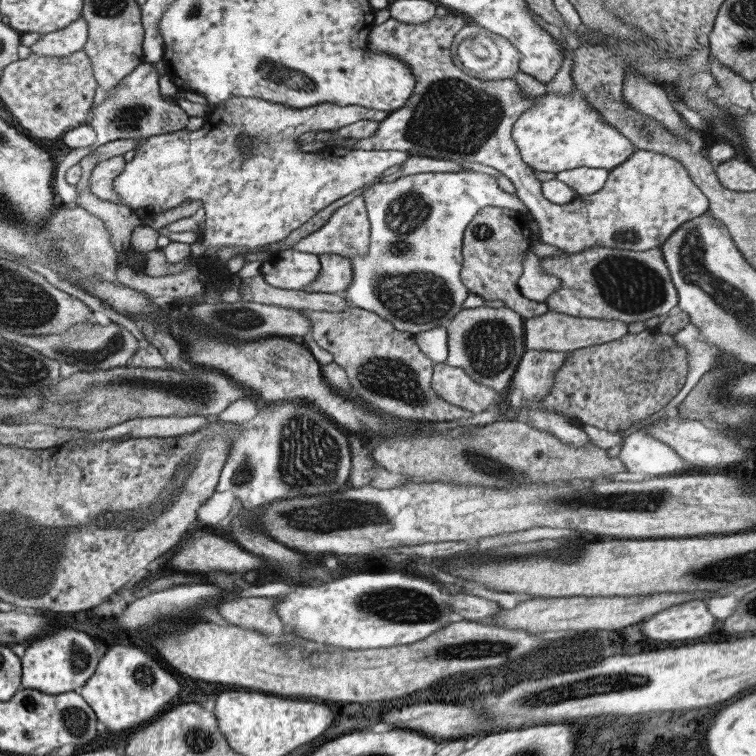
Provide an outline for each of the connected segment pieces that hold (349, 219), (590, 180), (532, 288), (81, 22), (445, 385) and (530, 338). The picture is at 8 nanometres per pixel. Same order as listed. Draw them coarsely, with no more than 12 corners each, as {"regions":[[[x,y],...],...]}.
{"regions":[[[362,197],[339,207],[291,248],[309,254],[366,254],[370,224]],[[579,167],[555,173],[577,196],[597,192],[608,171]],[[530,235],[516,282],[523,298],[545,303],[560,281],[540,269],[542,257],[532,253]],[[86,20],[42,35],[29,48],[39,56],[64,57],[83,48]],[[434,363],[431,386],[445,402],[477,414],[508,393],[477,384],[462,368]],[[556,311],[525,320],[525,350],[568,352],[629,332]]]}

